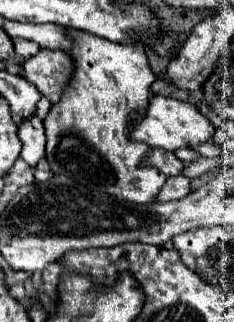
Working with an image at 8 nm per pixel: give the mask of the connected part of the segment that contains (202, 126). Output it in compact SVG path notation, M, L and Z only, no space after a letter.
M152 96L146 116L130 128L130 138L134 138L136 142L144 142L152 148L176 152L178 148L196 148L196 146L212 140L214 126L190 102L180 102L180 100L164 98L164 96Z

